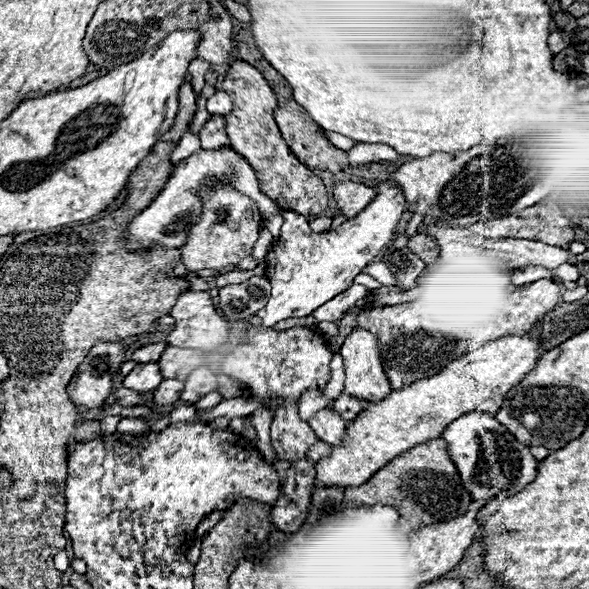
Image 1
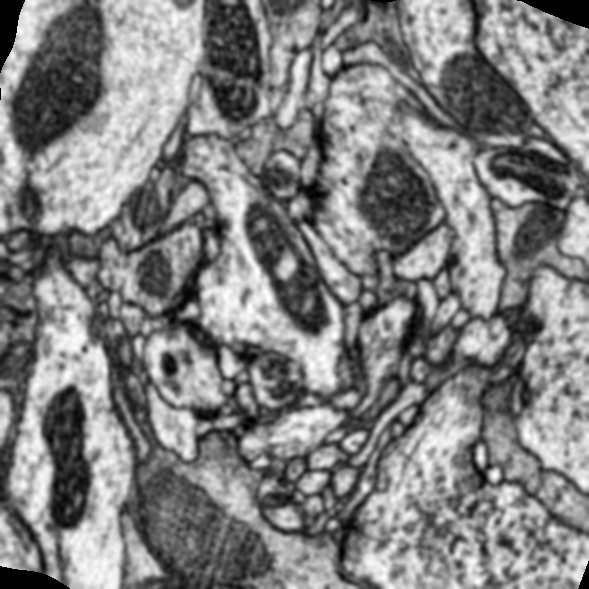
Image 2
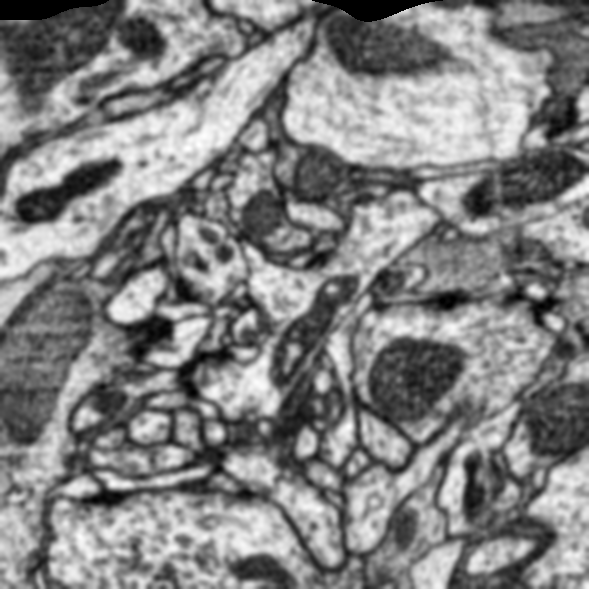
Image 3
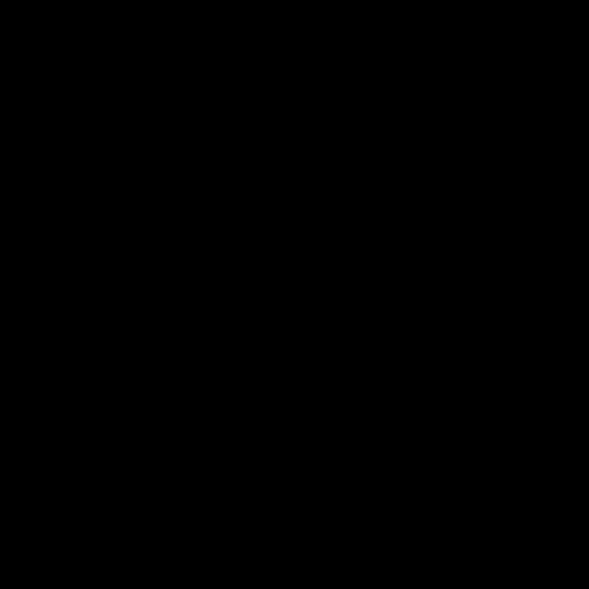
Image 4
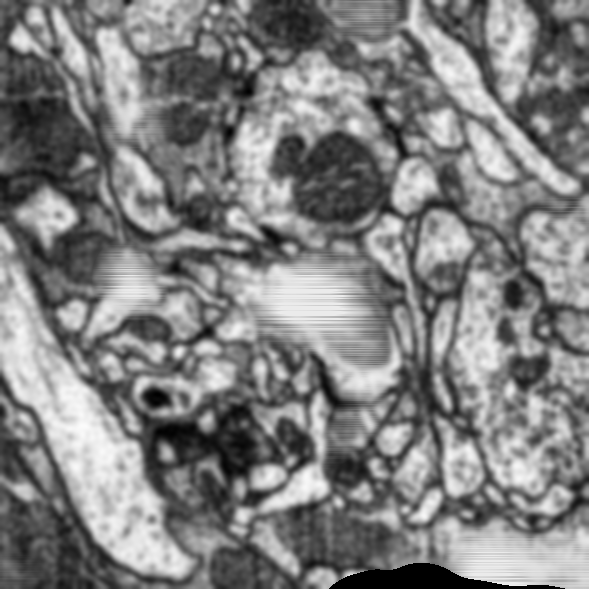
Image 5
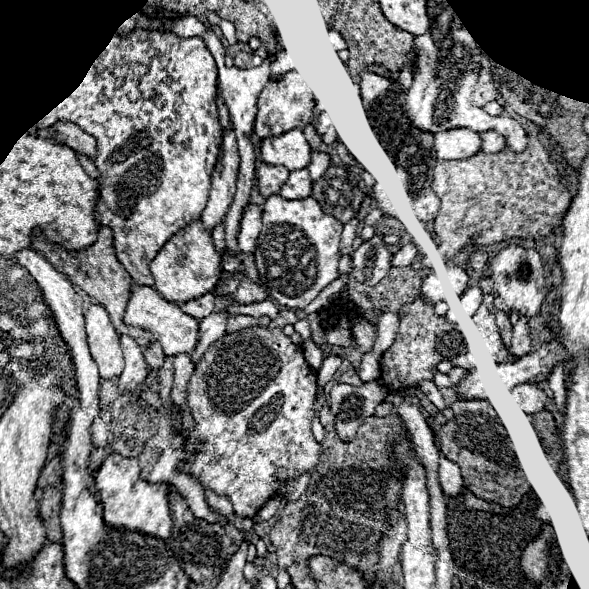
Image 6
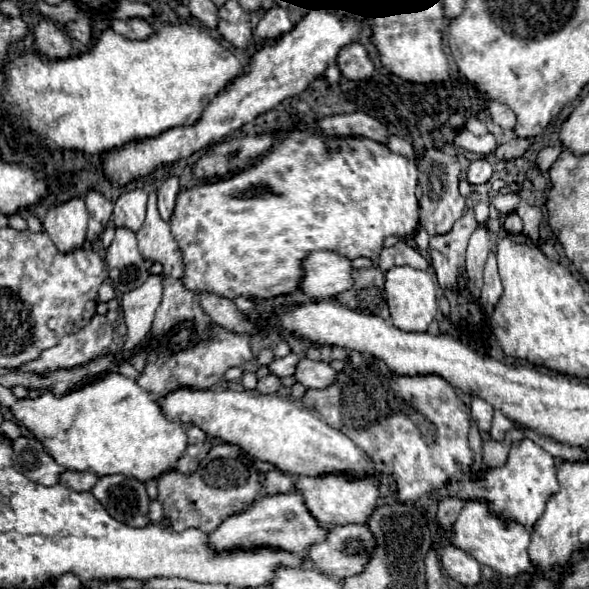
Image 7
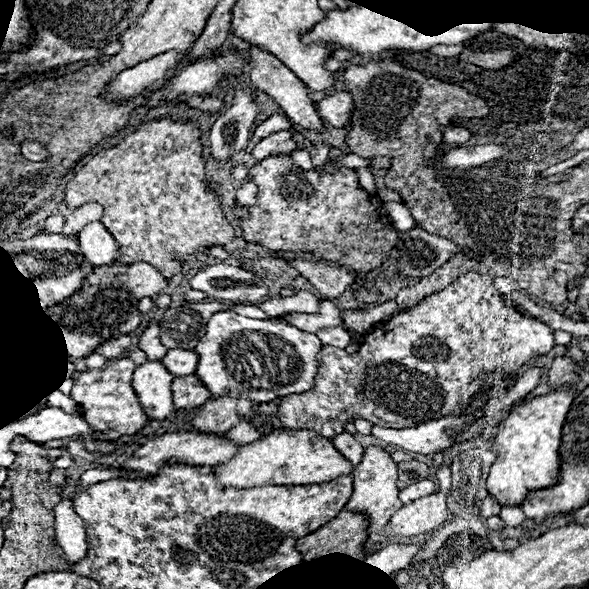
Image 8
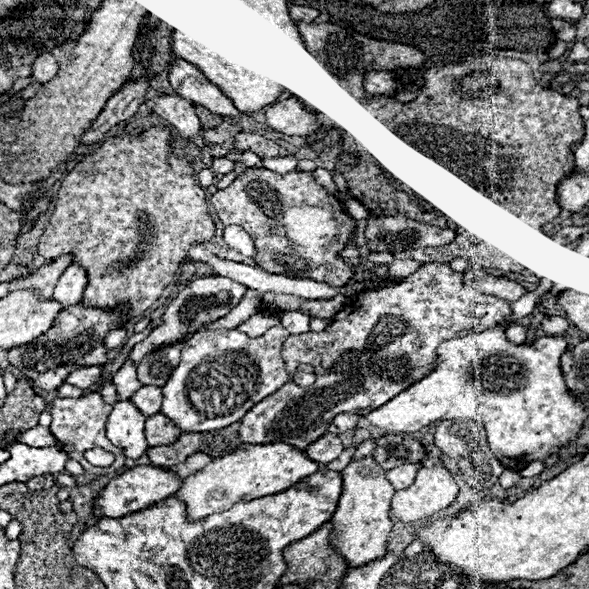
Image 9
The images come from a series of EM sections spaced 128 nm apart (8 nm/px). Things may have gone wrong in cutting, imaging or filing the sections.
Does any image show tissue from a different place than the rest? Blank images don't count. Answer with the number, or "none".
7

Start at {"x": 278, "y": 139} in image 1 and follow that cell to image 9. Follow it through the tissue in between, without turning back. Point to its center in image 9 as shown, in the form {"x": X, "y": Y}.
{"x": 289, "y": 213}

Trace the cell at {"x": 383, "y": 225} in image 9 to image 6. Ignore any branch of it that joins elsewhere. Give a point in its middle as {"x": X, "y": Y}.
{"x": 348, "y": 404}

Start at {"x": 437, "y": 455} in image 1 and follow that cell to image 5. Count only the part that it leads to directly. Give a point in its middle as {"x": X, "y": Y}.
{"x": 475, "y": 198}

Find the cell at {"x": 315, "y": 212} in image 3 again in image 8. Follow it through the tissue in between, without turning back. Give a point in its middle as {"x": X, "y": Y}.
{"x": 267, "y": 73}

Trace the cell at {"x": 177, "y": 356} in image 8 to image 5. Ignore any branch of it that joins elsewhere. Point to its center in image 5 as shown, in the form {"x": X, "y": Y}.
{"x": 382, "y": 407}

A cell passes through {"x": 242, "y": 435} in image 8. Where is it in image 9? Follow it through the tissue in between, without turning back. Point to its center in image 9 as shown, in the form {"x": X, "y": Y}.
{"x": 199, "y": 462}

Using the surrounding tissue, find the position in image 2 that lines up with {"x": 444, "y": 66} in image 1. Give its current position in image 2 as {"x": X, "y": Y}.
{"x": 109, "y": 52}

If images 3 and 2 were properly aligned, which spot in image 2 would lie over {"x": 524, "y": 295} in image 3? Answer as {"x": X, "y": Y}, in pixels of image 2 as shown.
{"x": 330, "y": 80}

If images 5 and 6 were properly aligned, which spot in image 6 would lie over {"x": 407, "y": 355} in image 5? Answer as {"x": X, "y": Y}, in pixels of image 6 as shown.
{"x": 255, "y": 224}

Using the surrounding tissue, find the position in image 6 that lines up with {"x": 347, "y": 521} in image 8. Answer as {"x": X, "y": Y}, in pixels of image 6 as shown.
{"x": 110, "y": 268}

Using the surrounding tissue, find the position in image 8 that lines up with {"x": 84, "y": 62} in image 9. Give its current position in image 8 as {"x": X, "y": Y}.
{"x": 154, "y": 31}

